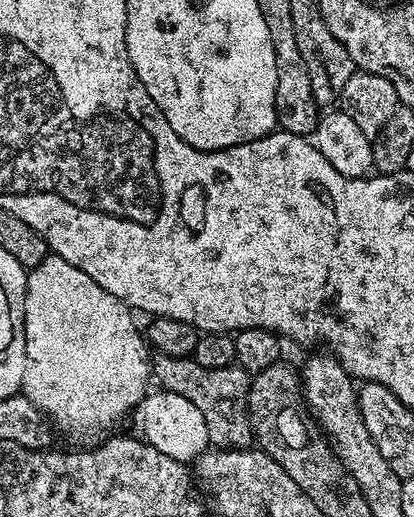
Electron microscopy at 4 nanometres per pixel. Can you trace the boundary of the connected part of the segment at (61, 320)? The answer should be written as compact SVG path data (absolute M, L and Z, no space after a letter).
M50 255L45 262L28 270L25 290L27 363L21 393L35 403L35 407L39 407L58 430L81 433L84 429L105 429L115 424L125 409L136 410L143 396L141 385L150 384L151 365L148 360L141 361L146 346L142 330L133 329L132 316L134 314L127 311L126 306L116 301L115 295L92 281L91 275L78 273L74 265L69 265L61 257Z

